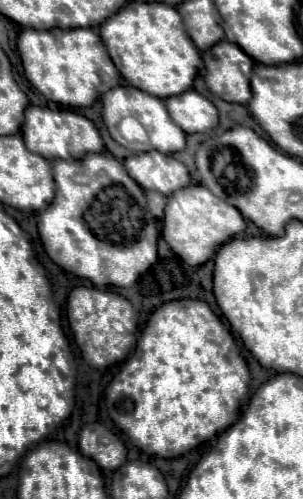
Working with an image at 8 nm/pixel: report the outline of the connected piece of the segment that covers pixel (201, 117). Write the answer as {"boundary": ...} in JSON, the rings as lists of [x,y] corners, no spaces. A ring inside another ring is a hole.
{"boundary":[[[194,89],[168,97],[164,103],[172,121],[184,133],[204,133],[218,125],[216,107]]]}

